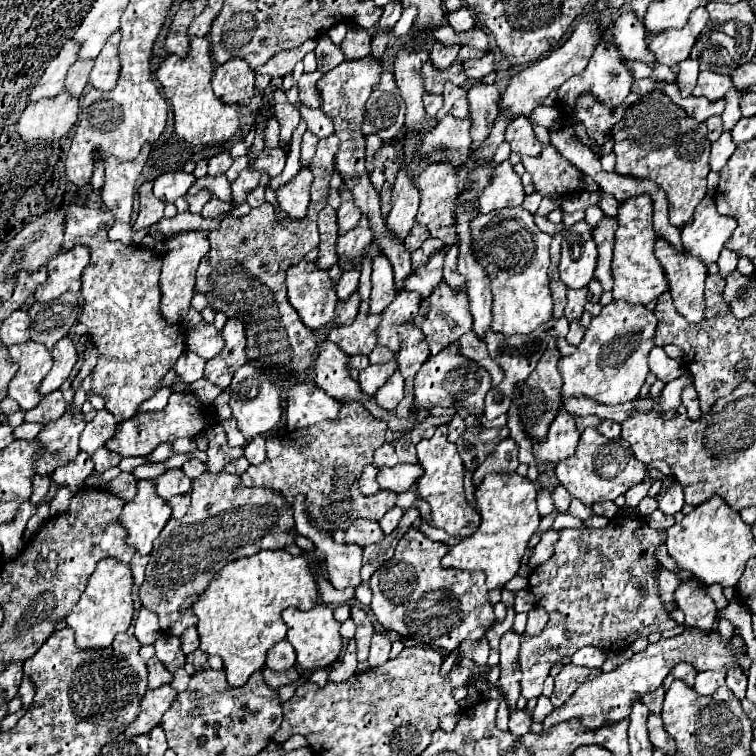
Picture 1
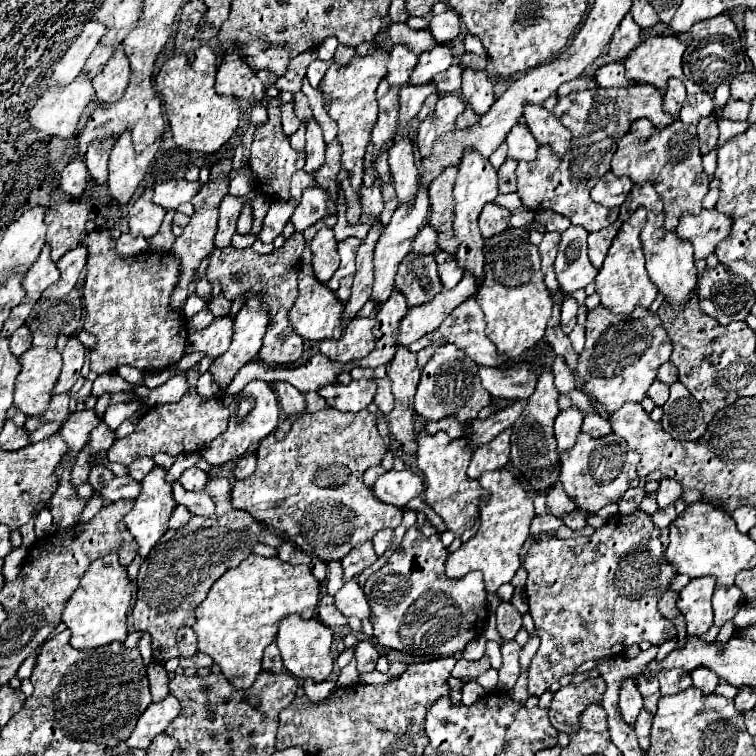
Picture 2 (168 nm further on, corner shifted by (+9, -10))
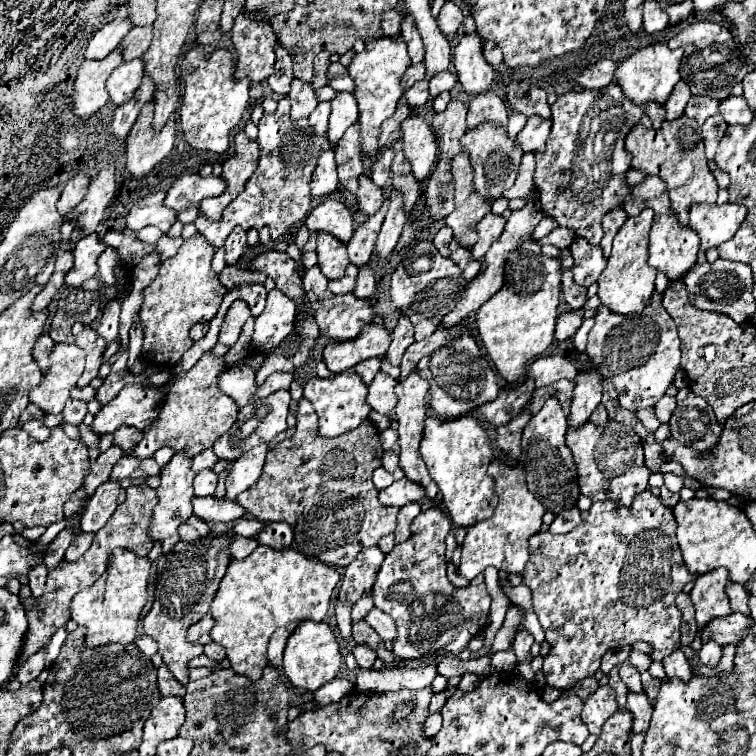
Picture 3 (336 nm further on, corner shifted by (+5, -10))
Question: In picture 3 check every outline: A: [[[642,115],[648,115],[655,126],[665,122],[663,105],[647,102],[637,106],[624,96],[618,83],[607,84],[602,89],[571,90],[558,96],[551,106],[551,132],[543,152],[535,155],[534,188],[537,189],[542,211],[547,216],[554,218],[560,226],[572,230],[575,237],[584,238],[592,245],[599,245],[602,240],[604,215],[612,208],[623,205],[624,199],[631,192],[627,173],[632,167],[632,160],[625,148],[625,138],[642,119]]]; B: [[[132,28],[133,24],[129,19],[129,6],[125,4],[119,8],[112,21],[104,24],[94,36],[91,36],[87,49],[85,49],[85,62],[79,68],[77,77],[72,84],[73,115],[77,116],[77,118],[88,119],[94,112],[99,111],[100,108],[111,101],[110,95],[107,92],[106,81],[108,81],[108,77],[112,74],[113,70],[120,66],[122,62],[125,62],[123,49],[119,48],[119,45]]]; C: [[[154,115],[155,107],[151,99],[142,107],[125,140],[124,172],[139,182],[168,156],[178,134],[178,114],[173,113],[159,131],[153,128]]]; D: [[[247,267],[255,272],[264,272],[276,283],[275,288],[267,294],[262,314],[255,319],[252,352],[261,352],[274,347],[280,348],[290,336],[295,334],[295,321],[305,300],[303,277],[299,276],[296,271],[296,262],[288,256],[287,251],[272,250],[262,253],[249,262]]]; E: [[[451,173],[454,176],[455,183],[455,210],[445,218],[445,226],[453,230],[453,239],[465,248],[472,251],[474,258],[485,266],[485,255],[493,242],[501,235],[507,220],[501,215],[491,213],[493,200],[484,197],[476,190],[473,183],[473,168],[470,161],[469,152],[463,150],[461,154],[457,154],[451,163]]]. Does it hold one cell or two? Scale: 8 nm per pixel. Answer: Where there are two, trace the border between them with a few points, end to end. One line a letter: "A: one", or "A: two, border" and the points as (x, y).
A: one
B: two, border (118, 47), (102, 58), (85, 59)
C: one
D: two, border (275, 288), (283, 291), (295, 301), (297, 311)
E: two, border (490, 213), (476, 225), (477, 240), (470, 248)

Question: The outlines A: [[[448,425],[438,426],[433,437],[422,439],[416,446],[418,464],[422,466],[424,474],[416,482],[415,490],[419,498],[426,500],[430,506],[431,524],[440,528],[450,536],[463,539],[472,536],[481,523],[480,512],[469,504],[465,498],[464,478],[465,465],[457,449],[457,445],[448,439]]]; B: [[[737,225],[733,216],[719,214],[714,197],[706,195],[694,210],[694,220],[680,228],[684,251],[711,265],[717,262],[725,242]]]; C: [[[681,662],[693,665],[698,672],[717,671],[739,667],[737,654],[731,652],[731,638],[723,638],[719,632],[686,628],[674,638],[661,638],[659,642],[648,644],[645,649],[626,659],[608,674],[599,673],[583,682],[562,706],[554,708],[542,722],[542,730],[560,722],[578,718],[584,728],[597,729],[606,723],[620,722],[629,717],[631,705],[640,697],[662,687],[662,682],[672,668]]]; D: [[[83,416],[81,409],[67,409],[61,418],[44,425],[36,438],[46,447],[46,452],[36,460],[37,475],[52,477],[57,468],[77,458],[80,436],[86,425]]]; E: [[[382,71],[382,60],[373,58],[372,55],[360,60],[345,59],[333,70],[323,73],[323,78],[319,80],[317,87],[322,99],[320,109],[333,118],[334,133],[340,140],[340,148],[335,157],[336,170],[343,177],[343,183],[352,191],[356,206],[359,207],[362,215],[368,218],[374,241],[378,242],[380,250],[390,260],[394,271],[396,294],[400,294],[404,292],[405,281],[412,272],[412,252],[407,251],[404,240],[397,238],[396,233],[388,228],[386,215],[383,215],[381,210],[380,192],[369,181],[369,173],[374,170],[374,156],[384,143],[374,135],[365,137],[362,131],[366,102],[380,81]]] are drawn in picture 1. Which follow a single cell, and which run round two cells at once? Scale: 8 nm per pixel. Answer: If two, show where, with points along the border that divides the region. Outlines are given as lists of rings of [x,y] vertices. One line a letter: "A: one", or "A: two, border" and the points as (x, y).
A: one
B: one
C: one
D: one
E: two, border (366, 137), (365, 167), (368, 173)

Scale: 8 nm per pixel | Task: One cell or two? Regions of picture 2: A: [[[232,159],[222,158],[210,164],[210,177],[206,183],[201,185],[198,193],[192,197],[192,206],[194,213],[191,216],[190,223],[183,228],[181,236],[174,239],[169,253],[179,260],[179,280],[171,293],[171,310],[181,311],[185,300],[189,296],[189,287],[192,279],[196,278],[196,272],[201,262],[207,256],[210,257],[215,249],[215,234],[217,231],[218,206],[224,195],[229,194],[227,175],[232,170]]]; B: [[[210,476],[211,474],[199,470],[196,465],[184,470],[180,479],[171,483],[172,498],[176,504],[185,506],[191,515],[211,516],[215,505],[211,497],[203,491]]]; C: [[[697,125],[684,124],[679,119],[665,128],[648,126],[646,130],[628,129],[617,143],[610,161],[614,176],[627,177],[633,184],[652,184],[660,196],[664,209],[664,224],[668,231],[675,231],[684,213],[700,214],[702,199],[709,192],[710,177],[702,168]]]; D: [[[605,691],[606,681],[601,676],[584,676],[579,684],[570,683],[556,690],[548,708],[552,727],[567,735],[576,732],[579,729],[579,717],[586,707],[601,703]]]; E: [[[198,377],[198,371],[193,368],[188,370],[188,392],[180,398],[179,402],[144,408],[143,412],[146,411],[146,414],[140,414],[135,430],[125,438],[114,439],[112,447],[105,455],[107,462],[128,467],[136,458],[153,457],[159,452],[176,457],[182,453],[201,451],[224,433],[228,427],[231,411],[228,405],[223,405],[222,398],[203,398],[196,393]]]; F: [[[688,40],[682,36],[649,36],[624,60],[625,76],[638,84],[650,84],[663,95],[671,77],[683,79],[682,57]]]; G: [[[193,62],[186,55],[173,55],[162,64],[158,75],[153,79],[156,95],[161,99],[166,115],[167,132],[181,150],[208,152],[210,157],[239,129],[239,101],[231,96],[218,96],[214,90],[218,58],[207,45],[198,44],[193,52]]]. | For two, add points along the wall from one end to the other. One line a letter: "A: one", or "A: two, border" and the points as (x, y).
A: one
B: two, border (176, 481), (186, 489), (202, 491)
C: one
D: one
E: one
F: one
G: one

